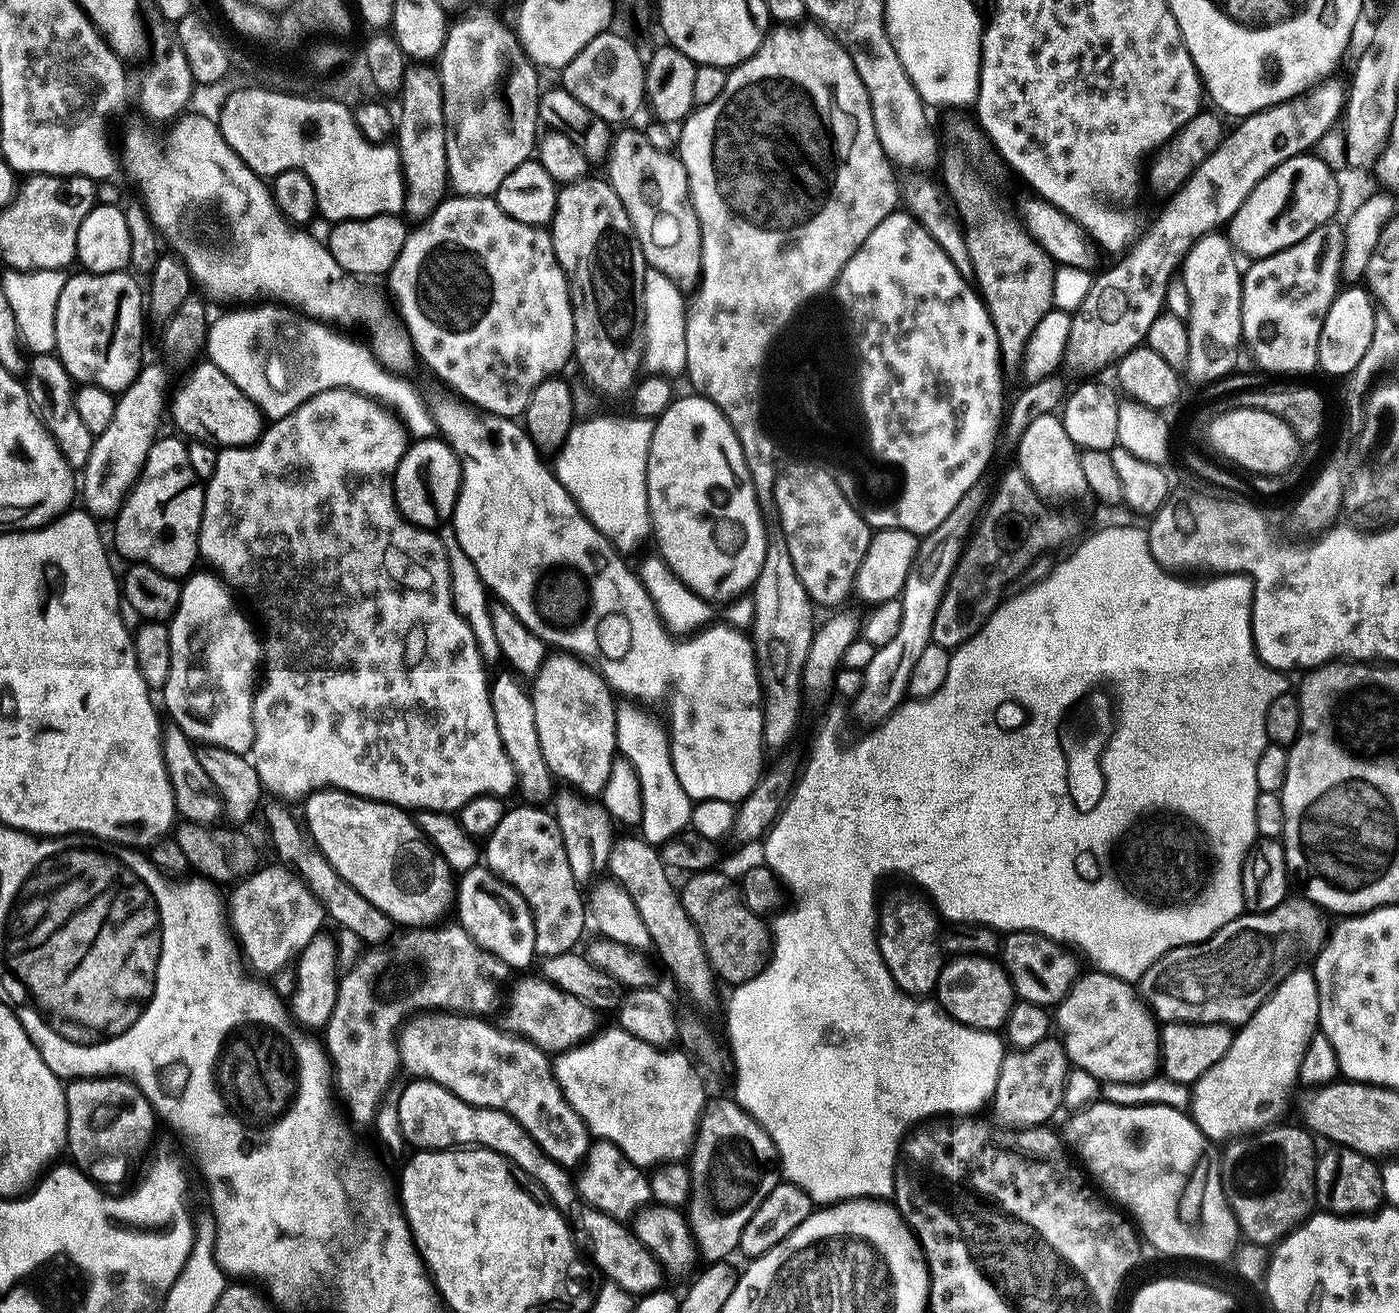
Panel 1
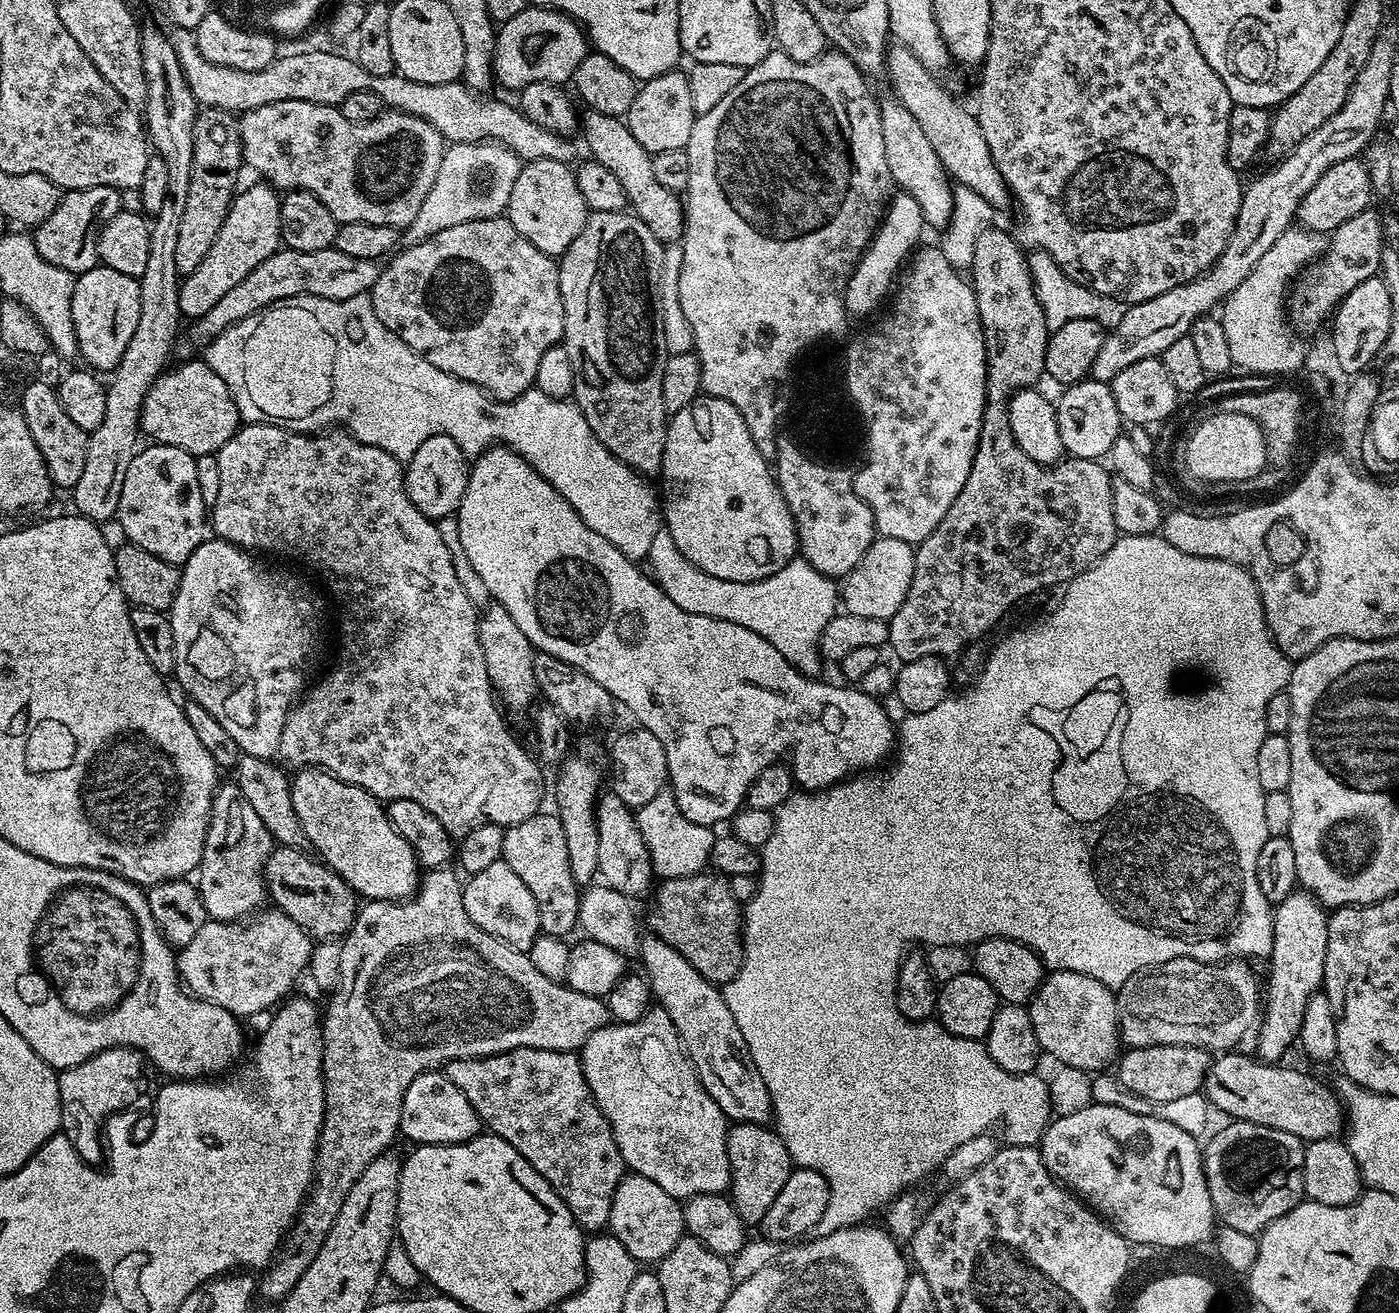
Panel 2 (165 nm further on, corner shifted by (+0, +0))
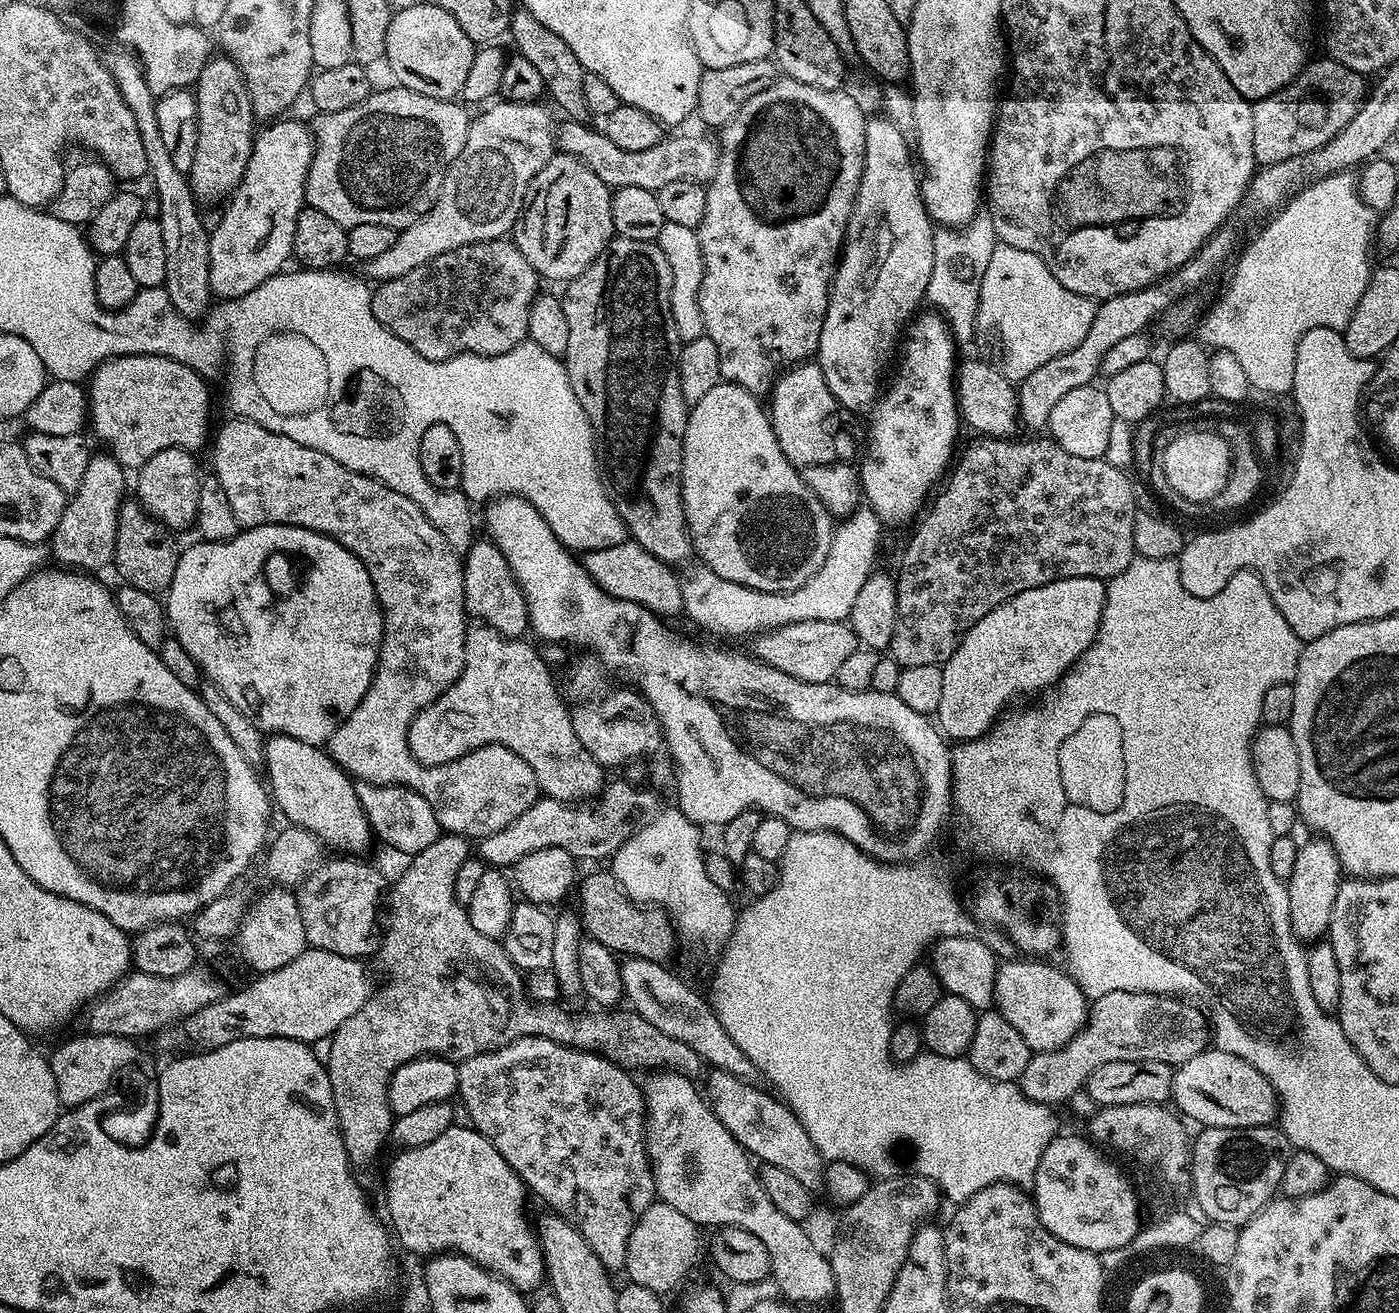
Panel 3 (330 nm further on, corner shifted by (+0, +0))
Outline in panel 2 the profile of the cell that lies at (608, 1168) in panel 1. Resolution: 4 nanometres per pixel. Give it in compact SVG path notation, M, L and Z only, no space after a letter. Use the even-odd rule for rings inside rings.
M626 1174L614 1190L607 1227L637 1262L658 1262L685 1235L684 1211L675 1196L666 1194L658 1182L635 1174Z

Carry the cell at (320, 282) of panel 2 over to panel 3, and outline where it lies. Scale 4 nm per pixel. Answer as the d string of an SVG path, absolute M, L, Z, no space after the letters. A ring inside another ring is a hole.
M501 99L499 103L488 106L493 108L485 107L481 116L471 117L466 146L462 146L462 154L448 167L432 209L403 229L390 250L367 261L366 268L373 281L402 278L402 274L410 274L410 270L429 264L450 250L499 240L515 229L530 182L534 182L538 170L557 151L558 120L552 117L553 109L544 102Z

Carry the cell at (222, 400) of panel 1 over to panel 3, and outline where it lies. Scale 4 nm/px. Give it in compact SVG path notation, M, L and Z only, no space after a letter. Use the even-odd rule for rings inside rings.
M115 356L112 360L104 360L92 372L90 379L87 381L88 397L88 420L90 421L90 430L106 444L110 454L115 457L116 461L122 465L125 470L139 470L141 466L150 459L158 450L170 450L171 448L185 448L187 452L195 453L196 448L200 448L204 443L209 443L210 432L208 436L208 426L210 424L210 412L212 410L212 396L208 393L209 381L200 373L195 372L192 367L182 362L174 362L165 356Z

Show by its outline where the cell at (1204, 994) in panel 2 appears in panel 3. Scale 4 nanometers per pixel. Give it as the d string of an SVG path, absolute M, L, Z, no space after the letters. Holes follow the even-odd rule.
M1158 992L1102 994L1102 998L1091 1001L1084 1029L1058 1050L1035 1053L1018 1083L1024 1096L1034 1102L1063 1105L1070 1094L1085 1087L1090 1074L1106 1062L1157 1060L1178 1066L1194 1058L1194 1054L1203 1052L1209 1044L1205 1013L1195 1003Z

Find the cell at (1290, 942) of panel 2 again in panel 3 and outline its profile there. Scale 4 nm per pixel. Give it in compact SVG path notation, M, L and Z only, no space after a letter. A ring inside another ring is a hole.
M1312 838L1298 847L1298 858L1294 858L1294 874L1286 881L1290 898L1290 922L1292 932L1301 942L1316 942L1327 933L1330 926L1330 910L1334 910L1334 898L1338 898L1338 890L1342 883L1342 869L1338 862L1338 854L1324 838Z

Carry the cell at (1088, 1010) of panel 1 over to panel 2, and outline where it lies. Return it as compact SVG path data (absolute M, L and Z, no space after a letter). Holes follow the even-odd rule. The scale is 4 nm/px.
M1070 970L1049 971L1027 1005L1027 1010L1041 1049L1047 1055L1049 1052L1057 1060L1057 1065L1100 1074L1107 1069L1104 1067L1108 1063L1111 1065L1117 1059L1121 1051L1116 998L1113 989L1098 982L1098 978Z

